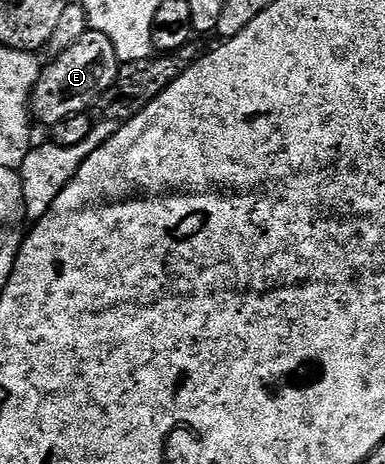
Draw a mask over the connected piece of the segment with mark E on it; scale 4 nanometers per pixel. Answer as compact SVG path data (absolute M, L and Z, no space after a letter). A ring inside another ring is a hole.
M93 29L86 31L74 46L68 47L51 62L42 67L30 104L34 119L49 128L77 113L90 111L96 105L98 97L114 84L121 65L115 54L115 46L108 36Z

